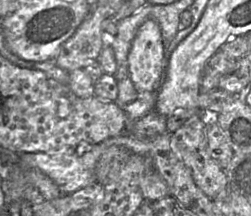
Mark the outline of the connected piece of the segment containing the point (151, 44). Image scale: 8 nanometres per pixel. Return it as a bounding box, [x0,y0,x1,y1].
[128,20,164,93]

